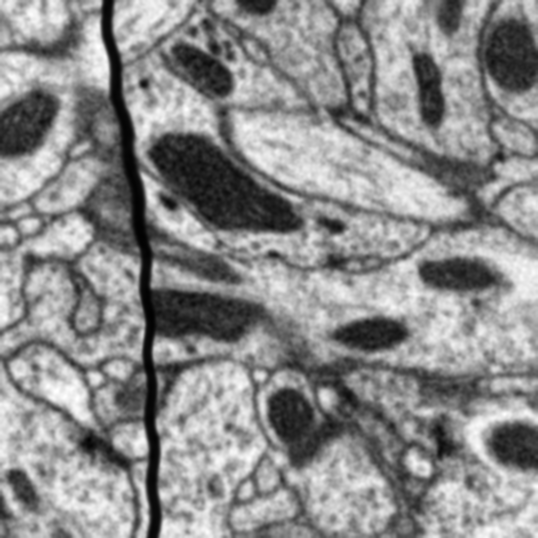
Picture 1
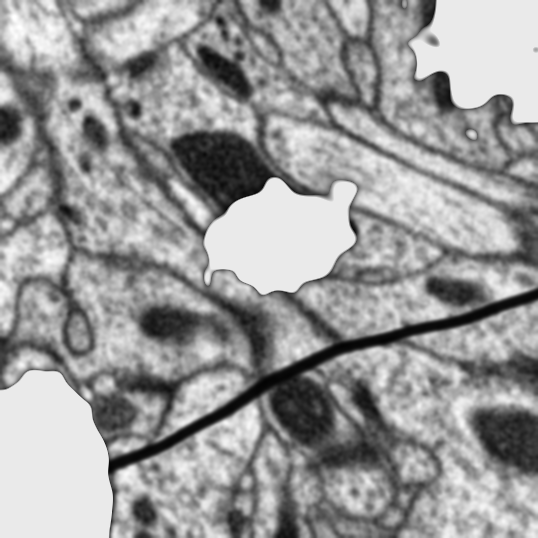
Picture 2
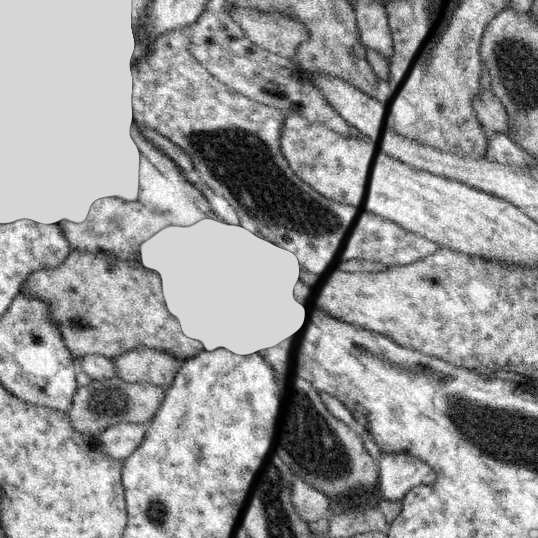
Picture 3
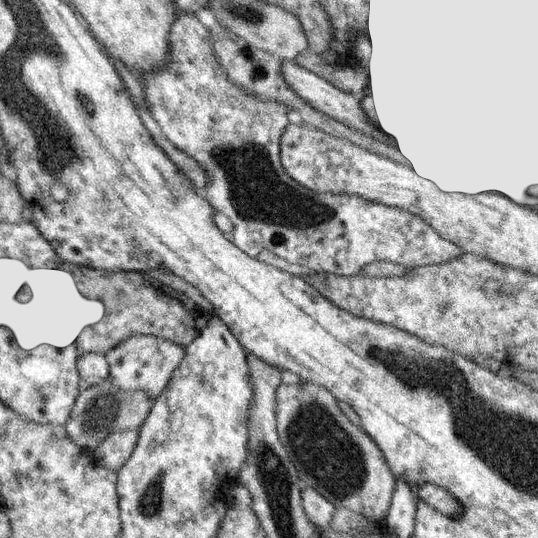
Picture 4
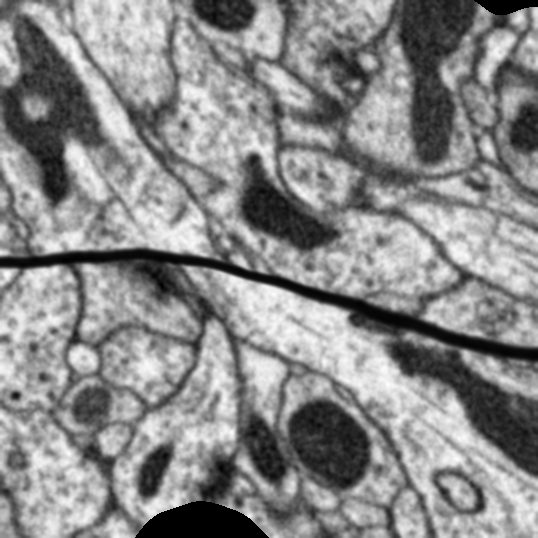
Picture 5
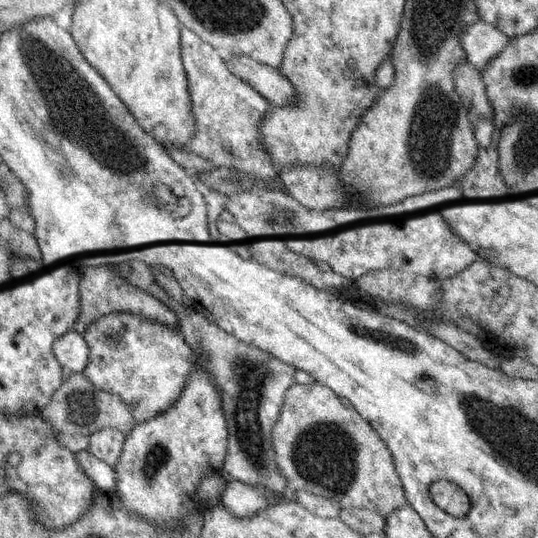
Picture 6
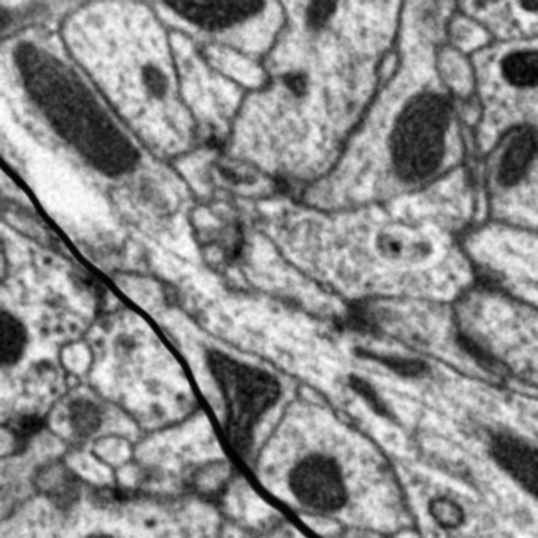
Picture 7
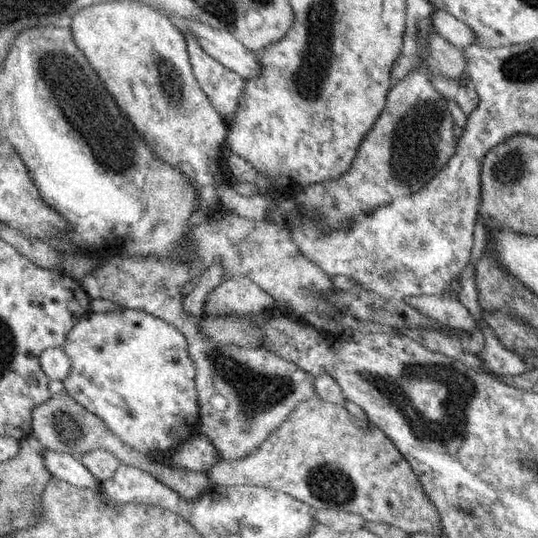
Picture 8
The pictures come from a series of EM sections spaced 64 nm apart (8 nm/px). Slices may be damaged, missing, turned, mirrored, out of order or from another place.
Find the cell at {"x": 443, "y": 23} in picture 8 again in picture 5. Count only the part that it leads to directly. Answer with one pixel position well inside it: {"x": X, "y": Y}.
{"x": 495, "y": 47}

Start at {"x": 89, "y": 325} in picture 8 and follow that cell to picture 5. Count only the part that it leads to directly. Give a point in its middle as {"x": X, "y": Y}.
{"x": 135, "y": 360}

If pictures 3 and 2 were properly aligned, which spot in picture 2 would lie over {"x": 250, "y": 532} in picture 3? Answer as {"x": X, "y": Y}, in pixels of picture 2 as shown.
{"x": 256, "y": 524}

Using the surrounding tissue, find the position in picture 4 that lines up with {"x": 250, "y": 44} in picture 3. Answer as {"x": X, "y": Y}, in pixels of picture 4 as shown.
{"x": 253, "y": 48}

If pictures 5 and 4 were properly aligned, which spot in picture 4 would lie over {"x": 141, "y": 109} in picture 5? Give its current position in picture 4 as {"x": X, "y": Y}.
{"x": 146, "y": 93}

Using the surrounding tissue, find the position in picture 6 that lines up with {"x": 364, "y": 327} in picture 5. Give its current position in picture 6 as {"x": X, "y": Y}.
{"x": 364, "y": 337}

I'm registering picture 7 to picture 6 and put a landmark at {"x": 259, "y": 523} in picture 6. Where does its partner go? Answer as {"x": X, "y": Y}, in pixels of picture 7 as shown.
{"x": 271, "y": 519}

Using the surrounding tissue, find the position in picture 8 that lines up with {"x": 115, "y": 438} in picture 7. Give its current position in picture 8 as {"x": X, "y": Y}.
{"x": 105, "y": 448}

